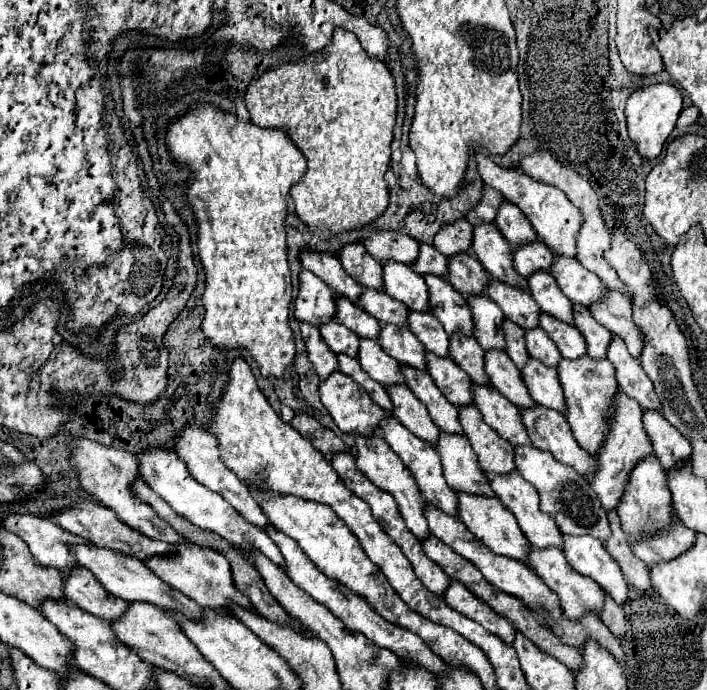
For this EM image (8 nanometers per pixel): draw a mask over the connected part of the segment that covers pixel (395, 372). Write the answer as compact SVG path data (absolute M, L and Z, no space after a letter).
M361 338L357 360L359 360L361 368L379 384L383 384L383 386L405 384L405 378L399 370L399 362L395 362L391 356L387 356L383 352L383 348L377 344L377 340Z

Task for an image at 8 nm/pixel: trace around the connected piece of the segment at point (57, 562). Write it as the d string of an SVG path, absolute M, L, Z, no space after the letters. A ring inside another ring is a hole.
M7 514L1 520L1 526L9 532L15 532L23 542L27 542L31 554L37 558L39 564L59 568L63 574L77 566L77 560L75 556L71 556L67 546L87 542L59 528L49 516Z

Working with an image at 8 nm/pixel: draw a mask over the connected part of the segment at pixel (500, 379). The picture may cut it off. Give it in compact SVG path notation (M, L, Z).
M503 350L485 352L485 372L489 376L491 386L497 388L515 406L525 408L527 404L535 404L531 396L527 396L523 380L519 380L519 368L511 362L511 358Z

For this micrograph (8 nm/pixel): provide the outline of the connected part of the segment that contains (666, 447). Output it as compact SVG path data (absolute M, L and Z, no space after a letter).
M645 410L643 426L651 440L653 454L659 458L659 462L665 470L675 466L679 460L685 460L691 456L689 440L685 436L681 436L679 430L661 416L661 412Z

